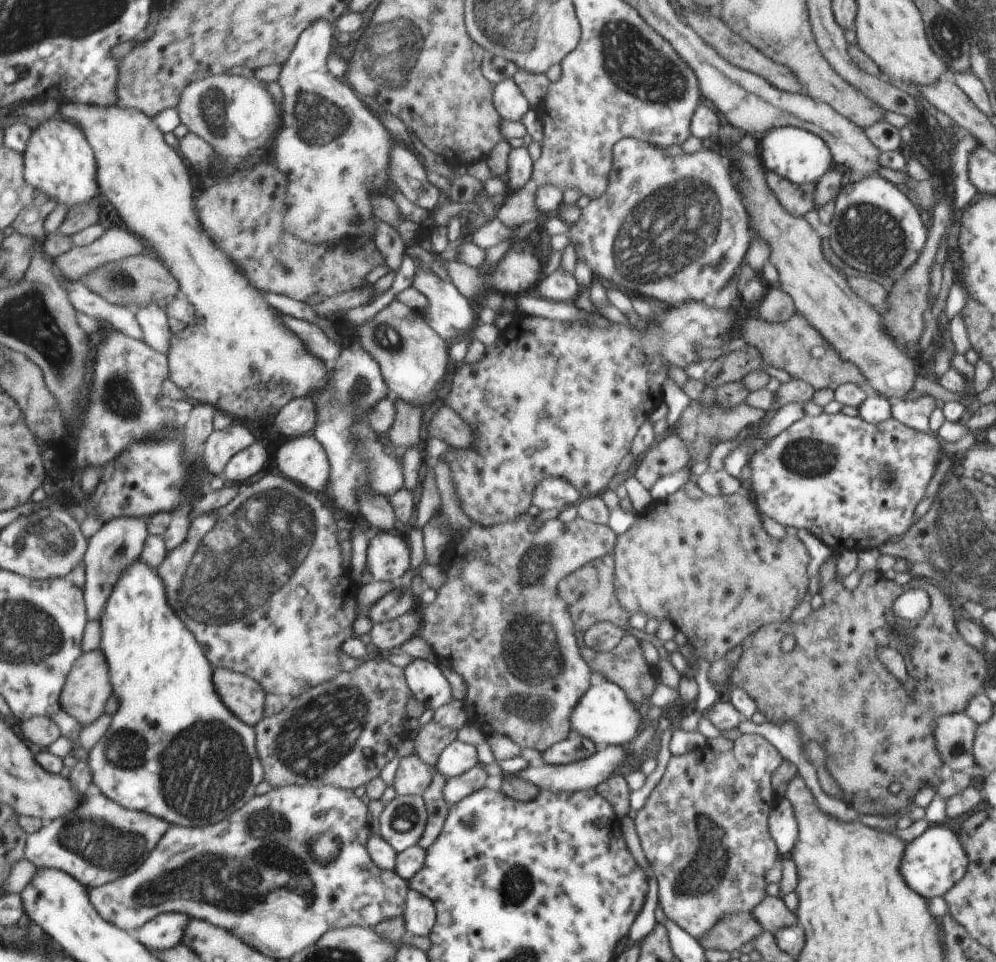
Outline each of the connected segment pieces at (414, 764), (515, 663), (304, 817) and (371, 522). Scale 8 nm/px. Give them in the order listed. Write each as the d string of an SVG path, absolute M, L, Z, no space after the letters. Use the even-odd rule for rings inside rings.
M415 754L401 757L394 773L393 788L397 795L421 797L431 784L433 765L426 764Z
M524 514L521 518L516 518L514 524L501 524L498 527L499 534L494 538L493 543L489 543L482 550L482 554L453 554L453 559L449 562L449 568L446 572L446 581L442 587L436 591L436 597L431 603L417 602L413 608L401 614L400 617L383 622L371 622L369 633L370 642L379 650L398 651L398 648L408 641L411 637L418 635L433 650L435 656L441 655L441 658L448 658L452 669L462 677L467 684L466 708L468 710L468 723L478 727L484 736L488 734L502 734L510 738L521 749L532 747L536 751L551 749L557 742L569 738L574 730L572 723L569 722L572 710L576 708L577 701L587 692L589 688L589 664L585 662L583 656L579 656L577 645L573 636L574 628L570 619L569 608L565 602L560 599L557 585L581 565L593 559L611 554L616 544L616 533L612 527L603 524L593 524L585 522L585 519L575 517L569 522L561 522L559 519L552 519L543 522L537 522L533 514Z
M289 785L274 787L264 795L257 795L253 799L253 802L245 804L241 810L237 810L237 812L232 814L228 819L222 820L217 824L210 824L204 827L184 827L172 824L170 829L165 833L165 836L163 836L159 844L155 847L155 850L151 852L151 856L148 856L147 860L135 872L119 880L90 889L90 898L99 911L99 914L103 916L107 922L121 926L128 932L136 933L142 925L152 921L154 918L160 917L161 914L155 914L155 908L161 906L161 904L165 904L165 902L169 902L169 900L199 900L199 902L211 902L211 904L217 904L217 906L221 906L221 908L227 908L227 910L231 910L231 912L245 914L245 912L253 912L252 908L257 903L263 902L271 891L276 891L281 887L285 887L285 890L291 890L291 892L303 896L303 898L309 902L309 928L311 928L311 930L315 930L315 928L321 928L321 930L323 930L323 928L325 928L323 924L329 924L329 926L331 926L329 930L337 930L339 927L353 925L373 929L377 922L381 922L381 920L386 920L387 922L390 918L395 918L395 916L402 914L409 888L407 882L402 879L400 875L397 875L394 870L381 870L380 867L367 856L367 834L369 834L369 830L367 830L366 818L366 806L360 798L353 795L352 790L345 790L344 788L333 785ZM297 874L301 874L301 878L305 878L305 882L301 882L301 886L297 886ZM137 906L141 906L141 908L145 906L145 914L139 916L139 918L137 918L137 912L139 912Z
M358 493L360 499L360 515L367 524L377 531L386 531L393 528L395 515L392 505L385 497L374 493Z

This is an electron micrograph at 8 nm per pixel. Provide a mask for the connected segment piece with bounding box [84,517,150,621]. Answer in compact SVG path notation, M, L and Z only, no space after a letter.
M119 517L107 521L95 536L88 539L84 562L86 568L84 595L90 620L101 620L108 600L124 571L141 560L145 543L150 535L147 523L148 518L145 517Z

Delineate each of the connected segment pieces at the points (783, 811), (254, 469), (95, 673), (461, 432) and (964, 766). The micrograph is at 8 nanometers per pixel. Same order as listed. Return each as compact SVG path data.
M783 796L778 799L778 805L769 812L769 834L777 844L779 854L787 856L795 844L798 826L791 803Z
M253 443L249 448L238 452L225 467L223 479L226 483L239 484L257 476L269 460L263 444Z
M97 649L84 652L77 662L74 662L72 672L69 673L67 684L64 686L63 696L60 698L62 710L68 712L83 727L93 724L105 712L107 700L114 694L111 680L111 668L104 652Z
M440 405L426 426L429 437L443 440L449 447L465 449L472 445L471 429L460 416L447 405Z
M964 712L939 717L936 722L936 750L943 763L952 771L970 772L977 766L973 758L973 741L976 740L977 722Z

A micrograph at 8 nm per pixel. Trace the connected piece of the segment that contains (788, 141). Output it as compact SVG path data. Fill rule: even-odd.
M775 127L757 138L757 153L765 168L792 183L815 183L831 166L828 145L811 131L799 127Z

